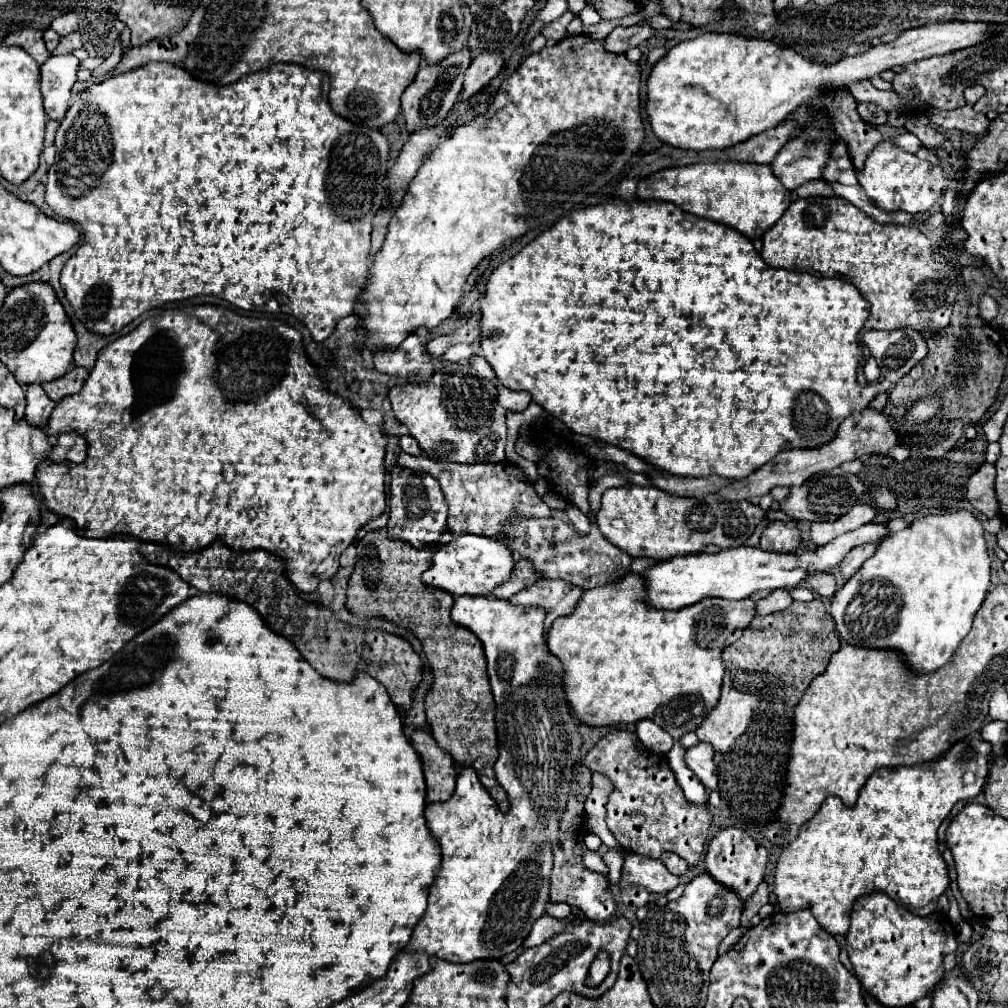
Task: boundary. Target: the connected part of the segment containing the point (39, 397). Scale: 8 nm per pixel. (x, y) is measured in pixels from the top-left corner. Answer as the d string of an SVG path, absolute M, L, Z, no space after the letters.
M35 383L35 385L27 387L27 407L25 407L27 423L35 423L37 427L45 427L53 407L55 407L55 403L45 395L41 385Z

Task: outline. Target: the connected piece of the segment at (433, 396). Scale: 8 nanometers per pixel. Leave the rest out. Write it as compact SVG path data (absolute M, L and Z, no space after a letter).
M447 363L427 383L407 383L389 389L395 419L417 439L423 455L439 463L499 463L505 459L507 411L497 401L495 383L469 371L469 365Z

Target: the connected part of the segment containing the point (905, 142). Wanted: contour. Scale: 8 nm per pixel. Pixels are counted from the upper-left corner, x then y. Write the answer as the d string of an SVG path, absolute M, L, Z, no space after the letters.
M901 133L901 135L897 135L893 141L895 141L899 147L903 147L905 151L911 151L911 153L919 151L919 147L921 147L921 141L919 141L913 133Z

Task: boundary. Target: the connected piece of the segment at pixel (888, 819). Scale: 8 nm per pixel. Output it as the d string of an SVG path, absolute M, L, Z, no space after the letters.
M975 737L975 739L963 739L959 743L955 743L947 755L939 761L931 761L927 765L919 765L919 767L887 767L887 769L877 769L869 779L867 783L863 785L861 789L861 795L859 795L859 801L851 807L851 809L845 809L841 799L839 797L827 797L823 801L823 805L819 807L819 811L801 827L799 831L799 837L787 847L783 849L783 853L779 855L779 861L777 861L777 867L775 867L775 881L773 881L773 893L777 897L777 907L781 911L799 911L799 909L807 909L811 911L811 915L817 919L819 925L823 925L823 929L831 935L845 935L849 931L849 913L851 913L851 907L855 903L855 899L863 897L863 895L869 895L869 893L885 893L887 897L891 897L893 901L899 899L899 905L907 907L907 911L919 915L919 917L927 917L935 911L937 907L937 899L943 895L943 891L949 887L949 875L947 875L947 865L941 857L941 853L937 851L937 829L939 825L949 817L949 811L953 809L953 805L961 799L973 799L981 793L985 781L987 781L987 771L989 771L989 753L991 753L991 745L987 741L983 741L981 737Z

